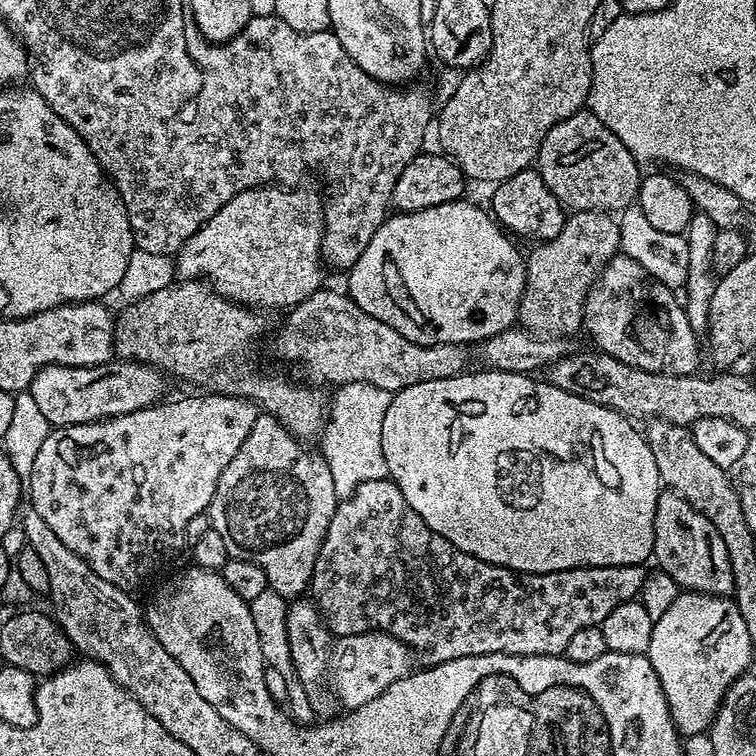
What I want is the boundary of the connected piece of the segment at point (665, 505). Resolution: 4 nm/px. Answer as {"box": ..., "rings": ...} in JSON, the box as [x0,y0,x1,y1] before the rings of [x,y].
{"box":[652,490,734,597],"rings":[[[671,490],[661,491],[656,503],[652,556],[655,567],[670,574],[681,590],[726,597],[734,593],[734,570],[730,566],[730,554],[726,554],[722,543],[722,534],[714,530],[710,518],[698,514],[686,498]]]}

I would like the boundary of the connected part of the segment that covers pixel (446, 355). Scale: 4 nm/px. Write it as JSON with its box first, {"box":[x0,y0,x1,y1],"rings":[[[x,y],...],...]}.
{"box":[276,290,469,394],"rings":[[[321,290],[310,298],[306,298],[301,304],[287,309],[285,316],[288,317],[285,318],[284,325],[276,332],[277,354],[292,364],[304,364],[304,372],[313,385],[339,386],[350,382],[370,382],[370,386],[379,386],[381,390],[395,394],[406,386],[418,386],[418,382],[454,378],[469,367],[469,349],[465,345],[422,346],[418,342],[410,342],[410,338],[402,338],[398,330],[386,326],[386,322],[378,322],[378,318],[370,318],[370,314],[366,314],[362,306],[353,302],[351,296],[343,291],[340,292]]]}

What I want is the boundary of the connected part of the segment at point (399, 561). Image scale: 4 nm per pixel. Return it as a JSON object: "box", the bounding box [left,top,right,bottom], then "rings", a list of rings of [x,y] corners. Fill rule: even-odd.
{"box":[310,479,646,665],"rings":[[[392,479],[375,480],[374,482],[362,482],[353,496],[345,496],[339,501],[334,510],[334,518],[330,518],[326,538],[318,550],[318,558],[314,562],[314,574],[310,585],[310,596],[320,612],[320,617],[328,627],[333,637],[349,636],[350,634],[362,634],[363,632],[377,631],[390,634],[398,638],[408,648],[411,648],[417,657],[424,659],[425,665],[445,664],[458,658],[467,656],[489,656],[495,652],[501,652],[507,656],[558,656],[566,650],[566,642],[577,630],[586,626],[599,626],[622,602],[630,602],[637,599],[644,586],[646,568],[644,564],[631,564],[630,566],[598,566],[597,568],[571,568],[561,572],[515,572],[502,566],[494,566],[490,562],[482,562],[470,554],[455,548],[442,534],[430,530],[422,518],[402,498],[402,490]]]}

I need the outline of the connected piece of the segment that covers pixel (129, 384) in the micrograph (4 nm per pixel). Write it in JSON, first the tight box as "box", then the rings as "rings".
{"box":[30,358,166,428],"rings":[[[116,358],[93,368],[48,364],[38,370],[38,374],[32,379],[30,391],[48,425],[52,428],[65,428],[89,424],[95,420],[109,420],[161,403],[165,399],[164,380],[166,381],[165,373],[158,368]]]}

